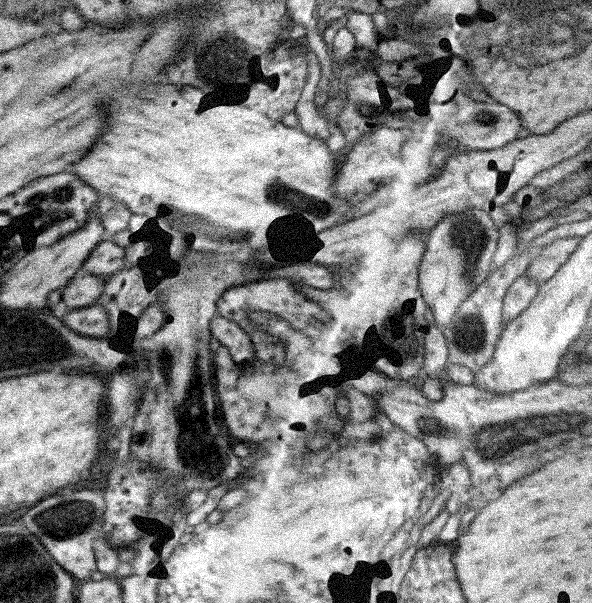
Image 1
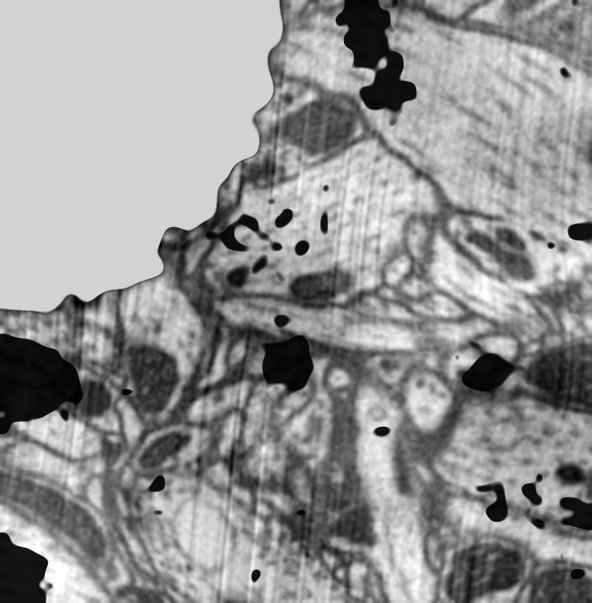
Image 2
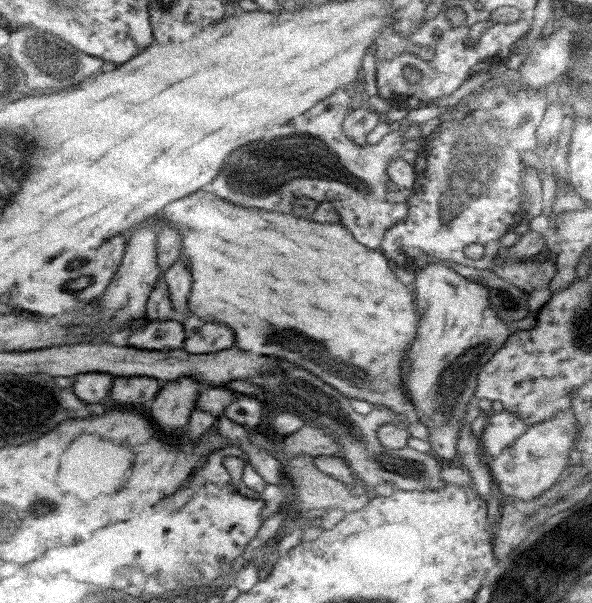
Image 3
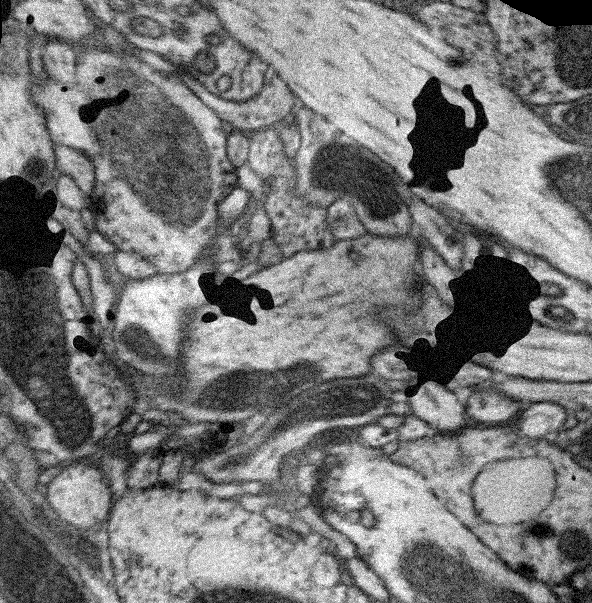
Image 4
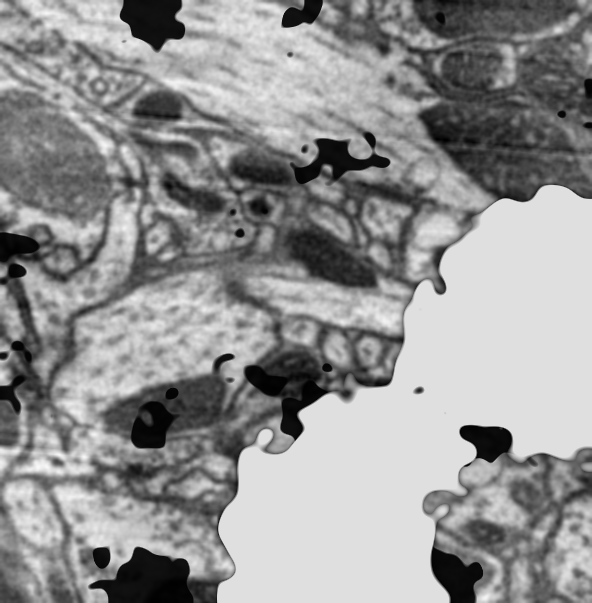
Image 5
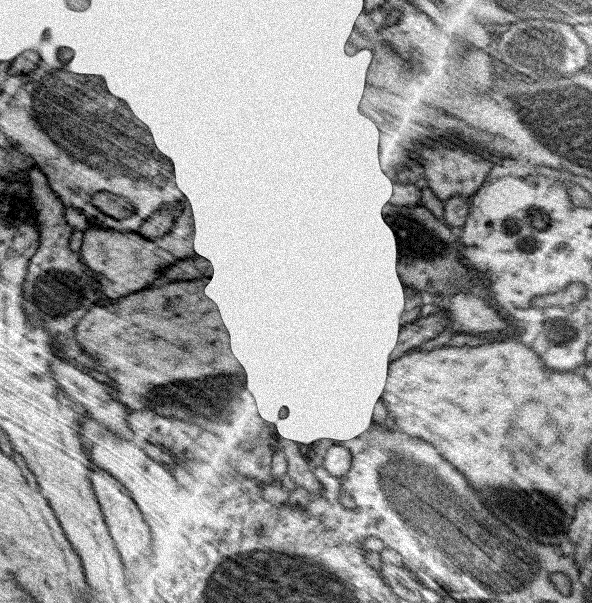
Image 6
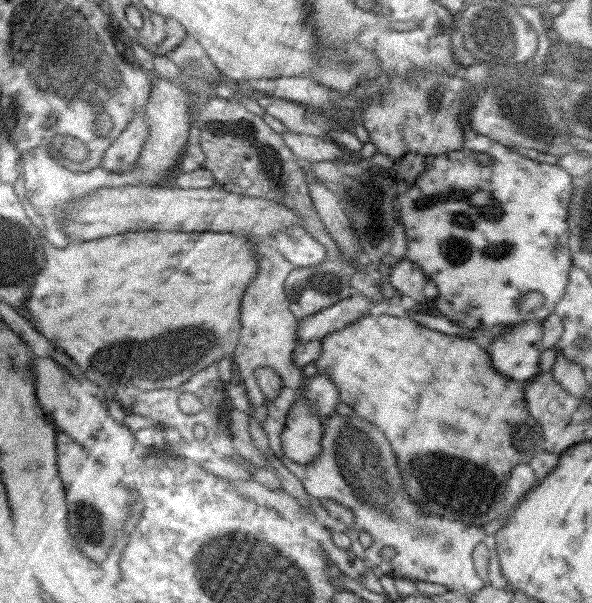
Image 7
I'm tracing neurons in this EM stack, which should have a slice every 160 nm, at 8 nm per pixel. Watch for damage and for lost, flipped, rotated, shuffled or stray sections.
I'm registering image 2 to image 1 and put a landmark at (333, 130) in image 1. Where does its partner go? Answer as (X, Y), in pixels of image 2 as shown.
(238, 199)

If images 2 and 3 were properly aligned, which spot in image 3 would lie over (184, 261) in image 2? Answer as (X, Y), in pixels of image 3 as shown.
(413, 309)

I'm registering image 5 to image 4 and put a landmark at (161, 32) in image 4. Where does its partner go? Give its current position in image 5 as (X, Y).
(39, 60)

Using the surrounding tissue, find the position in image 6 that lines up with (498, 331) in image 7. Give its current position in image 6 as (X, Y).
(547, 327)

